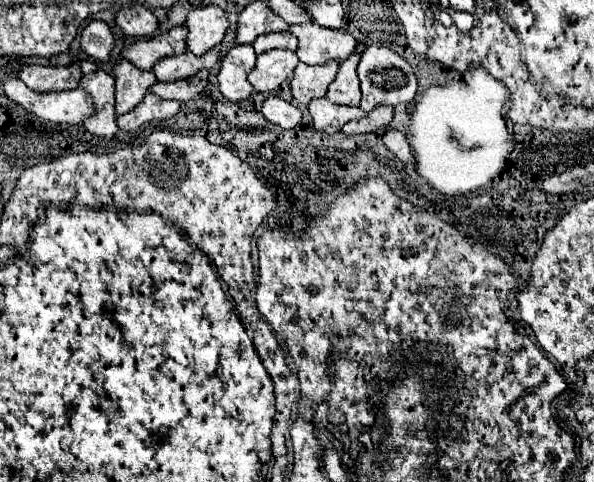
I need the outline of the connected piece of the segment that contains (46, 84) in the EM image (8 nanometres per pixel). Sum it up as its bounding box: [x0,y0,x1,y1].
[16,60,98,92]

